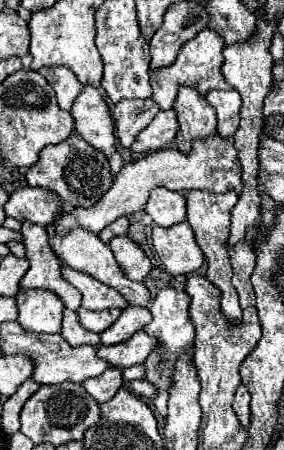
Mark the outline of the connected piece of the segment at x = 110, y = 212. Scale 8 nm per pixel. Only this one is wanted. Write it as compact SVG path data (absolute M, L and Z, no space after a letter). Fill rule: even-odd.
M208 136L204 140L194 140L192 150L188 154L176 150L176 148L164 148L156 150L136 162L124 164L120 174L116 176L112 188L100 198L100 202L88 210L76 208L62 216L56 222L56 232L68 232L68 228L74 228L80 224L82 228L88 228L92 232L100 232L108 224L112 224L120 216L130 216L138 210L142 210L148 202L150 190L164 186L168 190L208 190L208 192L224 192L230 186L240 192L240 168L236 160L236 150L232 144L232 136Z

